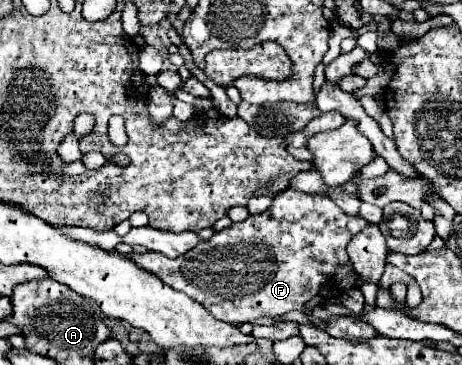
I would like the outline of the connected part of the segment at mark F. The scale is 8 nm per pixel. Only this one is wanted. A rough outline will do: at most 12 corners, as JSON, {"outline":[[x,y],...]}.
{"outline":[[329,194],[127,254],[217,320],[303,310],[369,222]]}

